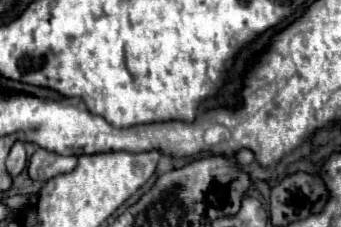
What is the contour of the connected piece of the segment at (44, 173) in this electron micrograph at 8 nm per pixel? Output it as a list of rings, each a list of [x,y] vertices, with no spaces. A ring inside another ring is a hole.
[[[36,149],[30,159],[28,173],[36,181],[48,181],[60,173],[72,171],[74,167],[76,167],[76,157],[64,157],[64,155],[48,153],[44,149]]]

